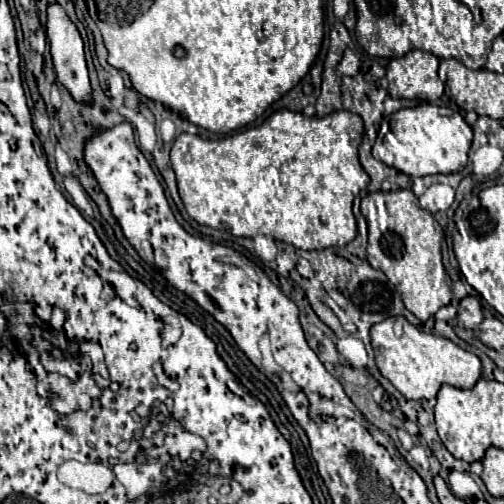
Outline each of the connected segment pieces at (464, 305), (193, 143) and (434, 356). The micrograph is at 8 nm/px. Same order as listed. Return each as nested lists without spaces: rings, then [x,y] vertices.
[[[465,297],[459,303],[459,313],[457,313],[459,325],[465,329],[475,329],[483,321],[483,308],[479,297]]]
[[[283,109],[283,111],[277,111],[271,117],[267,117],[259,127],[245,129],[245,131],[233,133],[229,137],[223,137],[223,139],[201,139],[199,135],[181,133],[175,139],[173,149],[171,149],[171,165],[173,165],[173,171],[177,175],[177,185],[179,185],[179,195],[183,199],[183,205],[185,205],[187,213],[199,225],[207,225],[207,227],[215,227],[215,229],[225,227],[229,233],[233,233],[237,237],[267,235],[267,237],[273,237],[277,241],[295,245],[297,249],[303,249],[303,251],[343,247],[349,241],[353,241],[355,233],[357,233],[357,223],[355,223],[355,217],[353,217],[353,211],[351,211],[353,199],[359,195],[361,189],[365,189],[369,185],[369,175],[363,171],[363,167],[359,163],[359,155],[357,155],[361,139],[363,139],[363,119],[355,113],[351,113],[351,111],[333,111],[331,115],[325,115],[325,117],[307,117],[303,113]]]
[[[403,316],[387,317],[373,325],[371,345],[381,375],[387,377],[407,399],[433,399],[443,383],[471,389],[481,377],[481,361],[477,355],[461,349],[445,337],[435,337],[417,329]]]

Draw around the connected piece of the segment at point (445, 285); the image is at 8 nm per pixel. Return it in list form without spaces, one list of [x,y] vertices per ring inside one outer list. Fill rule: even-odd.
[[[397,189],[383,193],[387,217],[379,219],[375,207],[375,195],[363,199],[363,209],[369,225],[369,245],[367,261],[373,269],[381,269],[387,279],[395,285],[405,307],[419,319],[427,321],[443,305],[451,301],[451,279],[441,263],[441,241],[443,229],[433,219],[433,215],[419,207],[417,197],[409,189]]]

